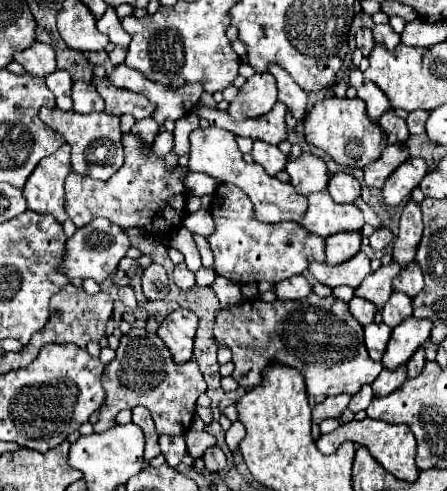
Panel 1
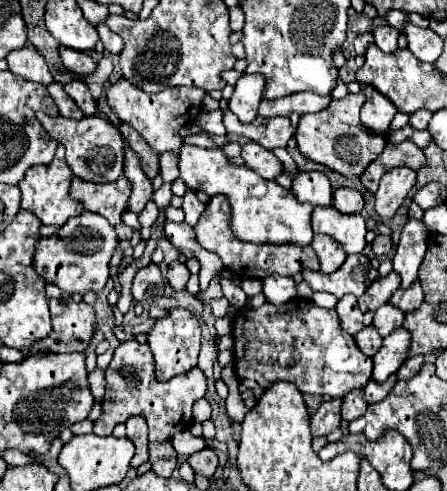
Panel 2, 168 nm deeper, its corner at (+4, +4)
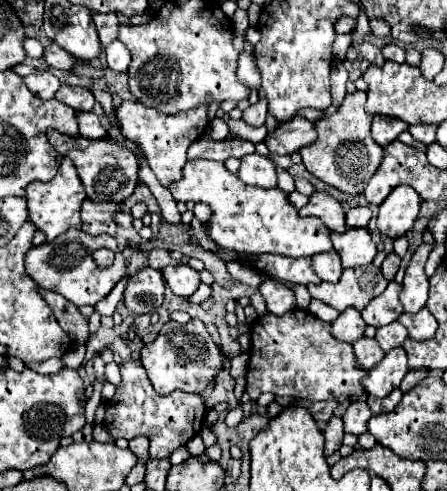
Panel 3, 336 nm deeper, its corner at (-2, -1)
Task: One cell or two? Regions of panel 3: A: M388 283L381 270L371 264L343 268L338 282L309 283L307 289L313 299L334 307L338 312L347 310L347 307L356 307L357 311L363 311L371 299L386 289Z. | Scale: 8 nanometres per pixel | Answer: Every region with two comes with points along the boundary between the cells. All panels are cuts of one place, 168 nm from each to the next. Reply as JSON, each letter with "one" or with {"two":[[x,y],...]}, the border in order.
{"A":"one"}

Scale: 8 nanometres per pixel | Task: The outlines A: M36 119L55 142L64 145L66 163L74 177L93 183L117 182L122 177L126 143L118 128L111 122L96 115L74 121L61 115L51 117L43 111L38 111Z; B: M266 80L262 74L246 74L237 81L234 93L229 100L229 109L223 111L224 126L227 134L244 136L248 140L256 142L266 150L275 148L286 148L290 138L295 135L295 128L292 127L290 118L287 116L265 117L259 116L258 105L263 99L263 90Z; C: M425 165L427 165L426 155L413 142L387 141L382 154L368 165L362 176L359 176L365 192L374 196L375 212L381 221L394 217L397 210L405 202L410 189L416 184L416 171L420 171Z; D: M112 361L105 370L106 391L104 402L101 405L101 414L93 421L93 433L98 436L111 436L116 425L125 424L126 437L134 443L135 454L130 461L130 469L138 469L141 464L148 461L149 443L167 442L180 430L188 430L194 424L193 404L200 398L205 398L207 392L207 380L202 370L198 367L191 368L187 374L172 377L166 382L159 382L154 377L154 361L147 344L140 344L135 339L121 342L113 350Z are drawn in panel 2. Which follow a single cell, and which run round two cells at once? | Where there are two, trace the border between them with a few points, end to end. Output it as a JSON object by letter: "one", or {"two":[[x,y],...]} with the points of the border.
{"A":"one","B":{"two":[[228,109],[243,122],[253,120],[258,114]]},"C":{"two":[[415,171],[404,165],[390,169],[378,182],[374,194]]},"D":{"two":[[125,423],[131,416],[140,416],[148,428],[149,442]]}}

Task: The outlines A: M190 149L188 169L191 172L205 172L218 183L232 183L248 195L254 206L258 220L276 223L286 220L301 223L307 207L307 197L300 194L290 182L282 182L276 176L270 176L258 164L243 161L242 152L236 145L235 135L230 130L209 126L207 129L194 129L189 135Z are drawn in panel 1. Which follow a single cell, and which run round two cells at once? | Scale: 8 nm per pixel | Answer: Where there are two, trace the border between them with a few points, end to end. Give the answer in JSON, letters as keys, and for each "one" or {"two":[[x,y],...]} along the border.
{"A":"one"}

